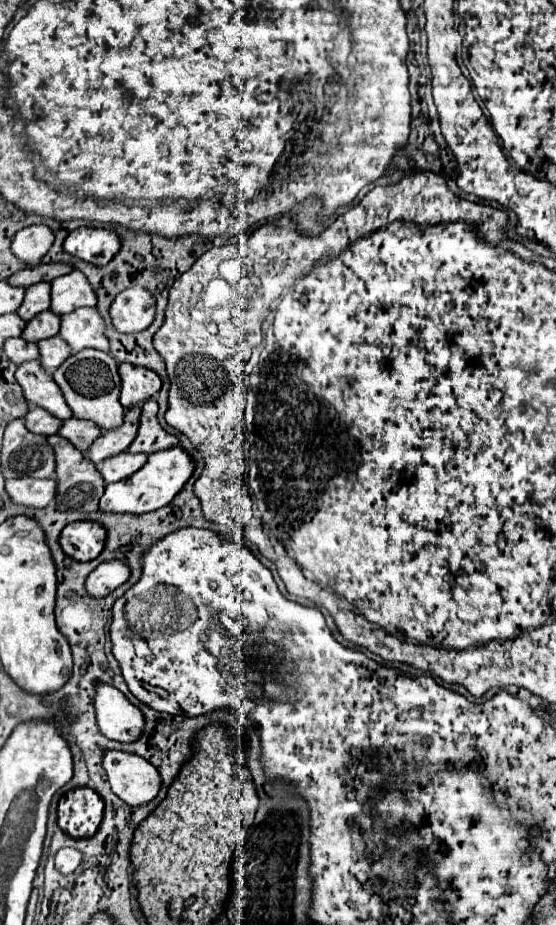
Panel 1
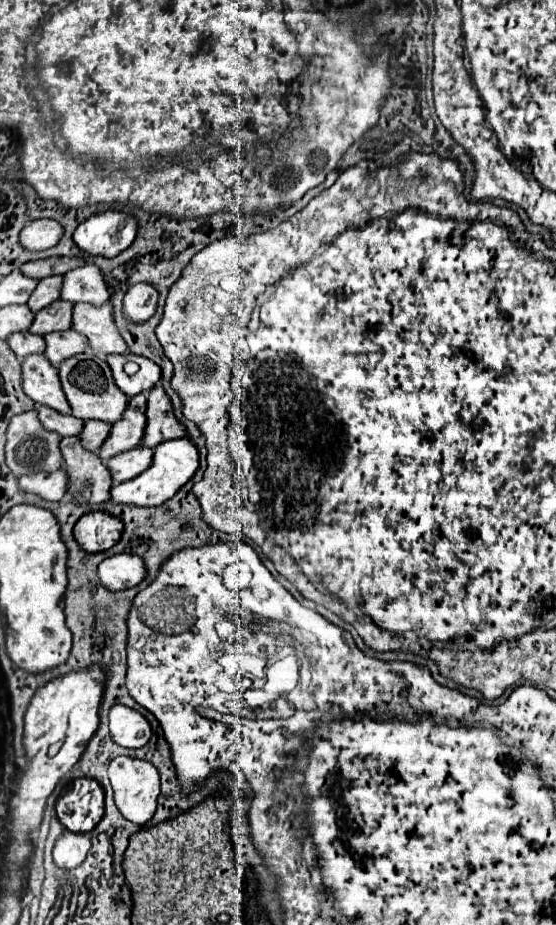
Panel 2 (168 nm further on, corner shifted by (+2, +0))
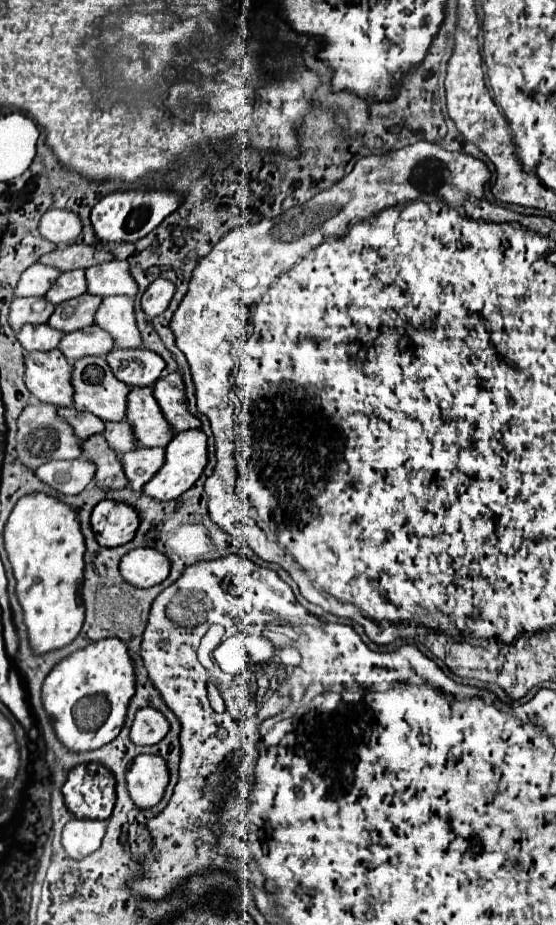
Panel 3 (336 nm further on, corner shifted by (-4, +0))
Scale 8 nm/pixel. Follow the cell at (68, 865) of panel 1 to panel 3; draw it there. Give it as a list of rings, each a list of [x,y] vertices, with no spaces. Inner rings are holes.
[[[71,819],[63,829],[63,849],[71,859],[83,859],[101,847],[105,827],[105,821]]]

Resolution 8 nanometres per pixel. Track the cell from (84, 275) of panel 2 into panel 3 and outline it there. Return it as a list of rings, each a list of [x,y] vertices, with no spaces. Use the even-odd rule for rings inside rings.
[[[115,259],[87,269],[87,291],[99,297],[109,297],[109,295],[135,297],[139,287],[129,271],[129,263]]]

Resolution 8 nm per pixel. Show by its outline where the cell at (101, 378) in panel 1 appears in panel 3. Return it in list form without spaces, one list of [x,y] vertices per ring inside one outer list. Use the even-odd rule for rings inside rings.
[[[83,357],[73,365],[73,401],[75,409],[89,411],[103,421],[123,421],[127,413],[127,391],[129,387],[121,383],[109,369],[103,357]]]

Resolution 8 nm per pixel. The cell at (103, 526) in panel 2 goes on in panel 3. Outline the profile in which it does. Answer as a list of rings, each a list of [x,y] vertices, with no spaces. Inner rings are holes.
[[[105,499],[93,509],[91,525],[99,545],[119,547],[135,537],[139,527],[139,513],[127,503]]]

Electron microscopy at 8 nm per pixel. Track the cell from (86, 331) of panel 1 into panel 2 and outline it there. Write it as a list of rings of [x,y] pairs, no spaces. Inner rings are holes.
[[[89,303],[75,305],[71,327],[87,339],[87,347],[95,355],[113,355],[127,351],[125,341],[121,339],[113,323],[111,303],[103,303],[101,307],[91,307]]]

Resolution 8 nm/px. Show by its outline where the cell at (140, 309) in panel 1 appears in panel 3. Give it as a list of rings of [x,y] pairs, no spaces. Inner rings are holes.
[[[155,279],[155,283],[149,285],[149,289],[145,291],[143,299],[141,299],[141,305],[143,305],[143,311],[147,313],[149,319],[155,319],[159,317],[171,303],[175,295],[175,285],[169,281],[169,279]]]

